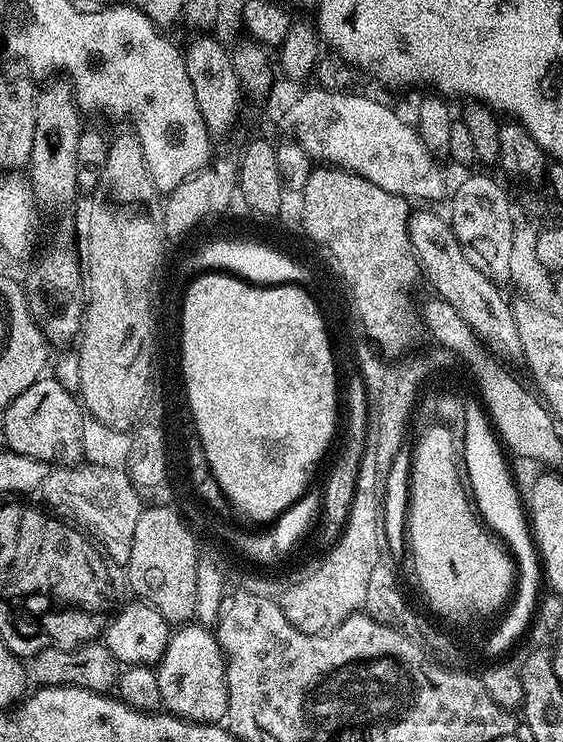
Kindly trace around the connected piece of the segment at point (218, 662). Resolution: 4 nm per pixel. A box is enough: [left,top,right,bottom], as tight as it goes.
[156,622,228,722]

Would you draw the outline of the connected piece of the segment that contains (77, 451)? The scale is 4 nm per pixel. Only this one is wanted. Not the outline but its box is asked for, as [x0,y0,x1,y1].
[4,375,86,462]

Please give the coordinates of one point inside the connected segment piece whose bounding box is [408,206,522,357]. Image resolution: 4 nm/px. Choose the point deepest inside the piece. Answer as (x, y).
(468, 290)

